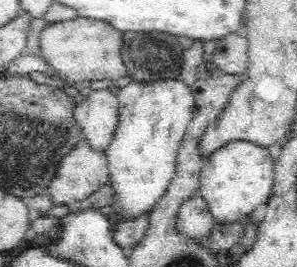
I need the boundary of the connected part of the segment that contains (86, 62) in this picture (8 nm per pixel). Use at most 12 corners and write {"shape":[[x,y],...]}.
{"shape":[[78,16],[41,31],[41,55],[68,80],[127,76],[125,34]]}

